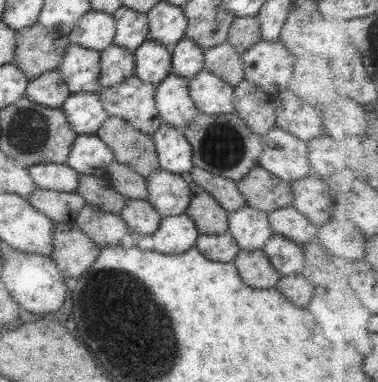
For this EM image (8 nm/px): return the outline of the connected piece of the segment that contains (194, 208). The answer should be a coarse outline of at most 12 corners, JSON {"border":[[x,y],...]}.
{"border":[[188,172],[190,189],[185,214],[198,235],[227,232],[227,212]]}

